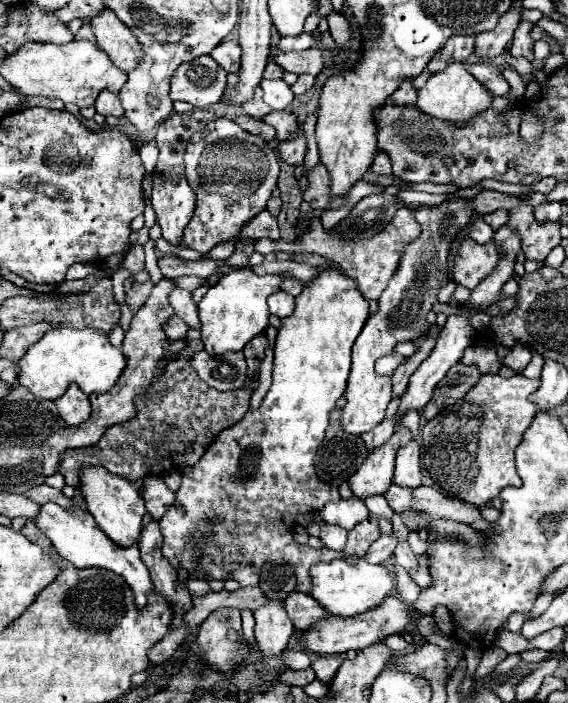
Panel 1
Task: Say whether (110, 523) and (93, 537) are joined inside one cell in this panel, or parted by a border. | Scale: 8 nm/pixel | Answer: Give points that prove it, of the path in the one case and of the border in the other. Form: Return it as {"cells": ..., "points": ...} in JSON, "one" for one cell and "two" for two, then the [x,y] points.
{"cells":"two","points":[[87,509],[93,515],[101,530],[115,544],[118,544],[118,547],[132,547],[137,542]]}

